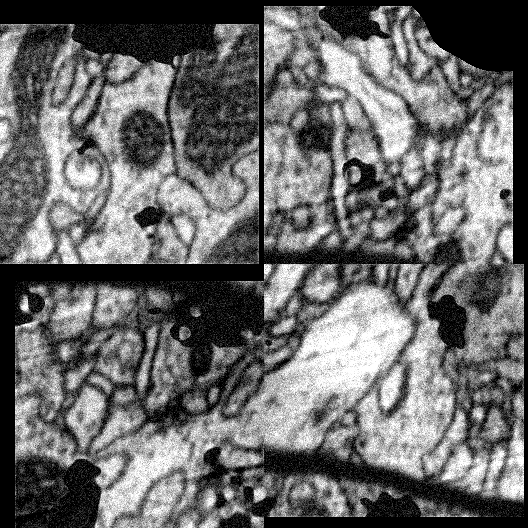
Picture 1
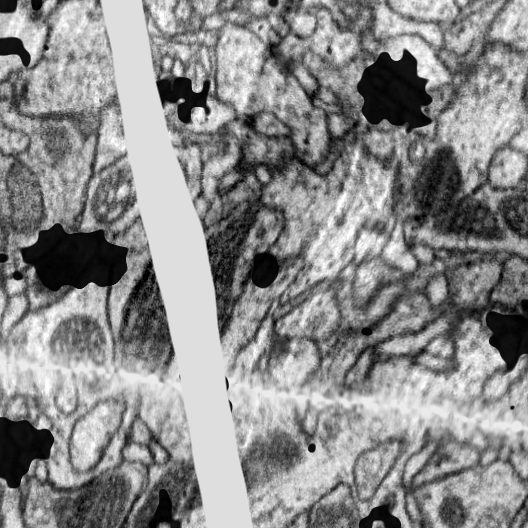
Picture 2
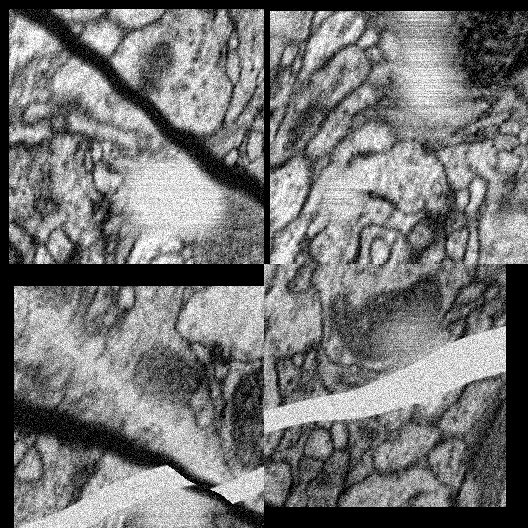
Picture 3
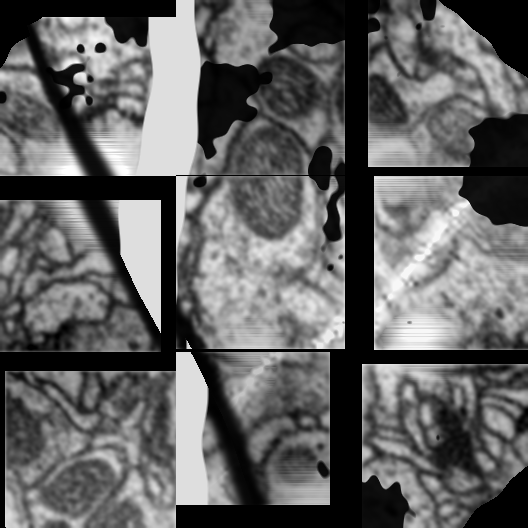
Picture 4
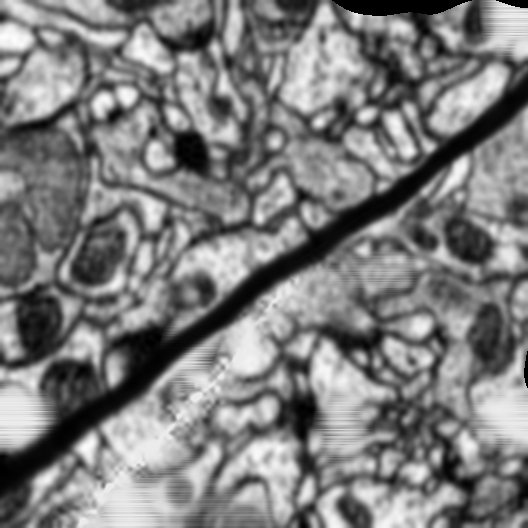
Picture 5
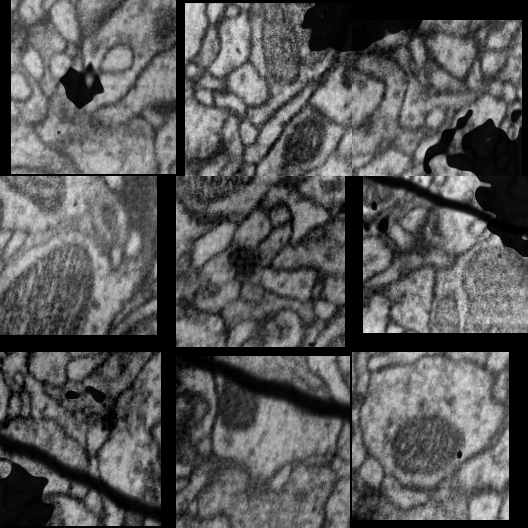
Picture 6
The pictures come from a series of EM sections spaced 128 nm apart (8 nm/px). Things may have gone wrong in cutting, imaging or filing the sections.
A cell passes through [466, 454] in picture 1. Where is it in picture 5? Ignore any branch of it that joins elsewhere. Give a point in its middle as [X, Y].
[157, 157]

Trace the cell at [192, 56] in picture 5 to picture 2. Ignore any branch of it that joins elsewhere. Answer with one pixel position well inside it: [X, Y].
[250, 78]

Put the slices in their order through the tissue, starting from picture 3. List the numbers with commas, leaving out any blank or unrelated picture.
3, 6, 4, 5, 2, 1

